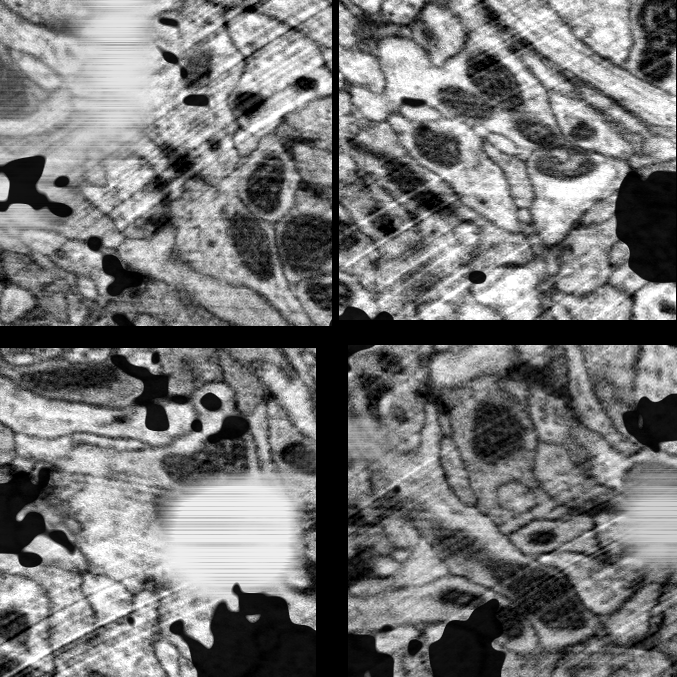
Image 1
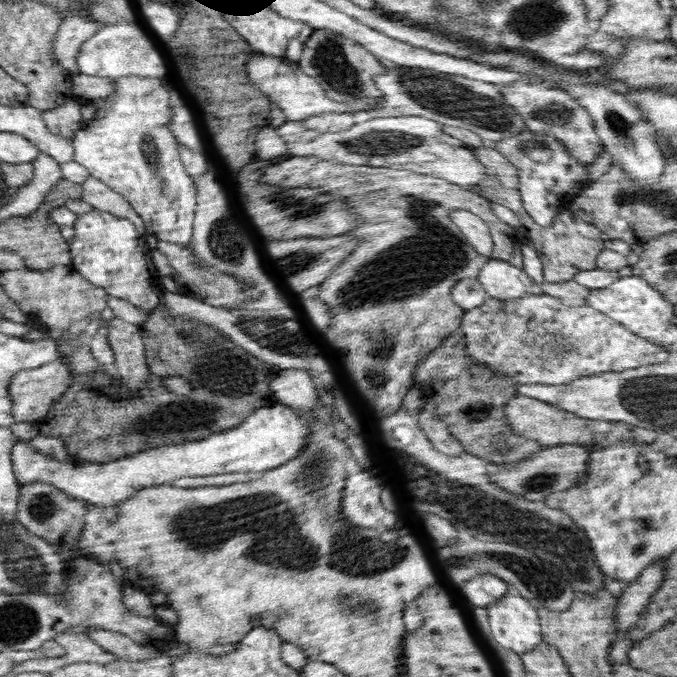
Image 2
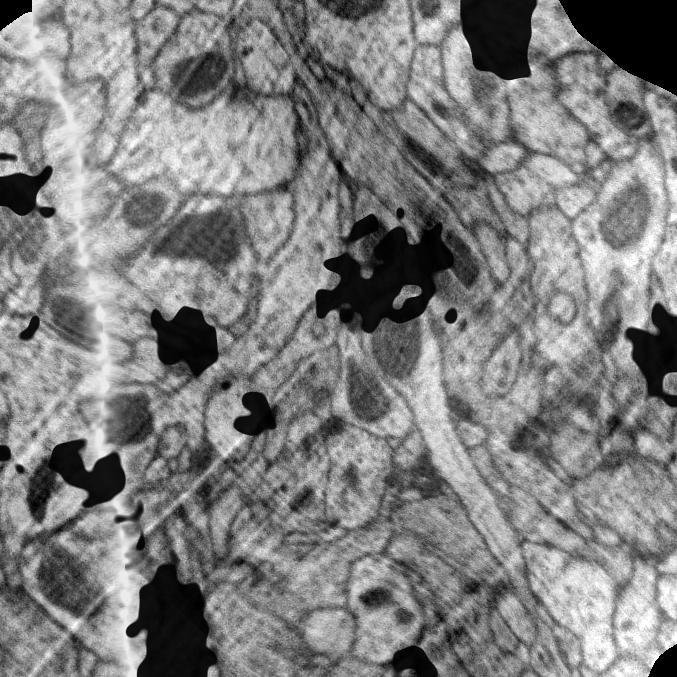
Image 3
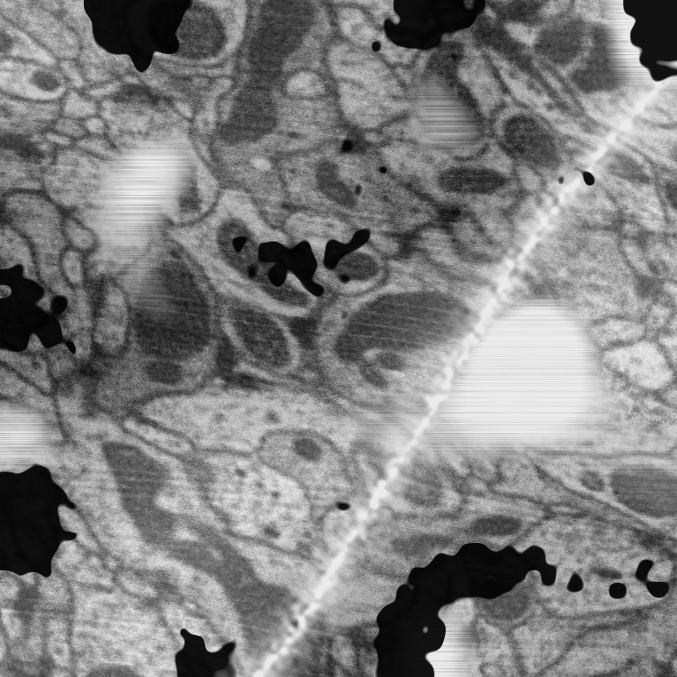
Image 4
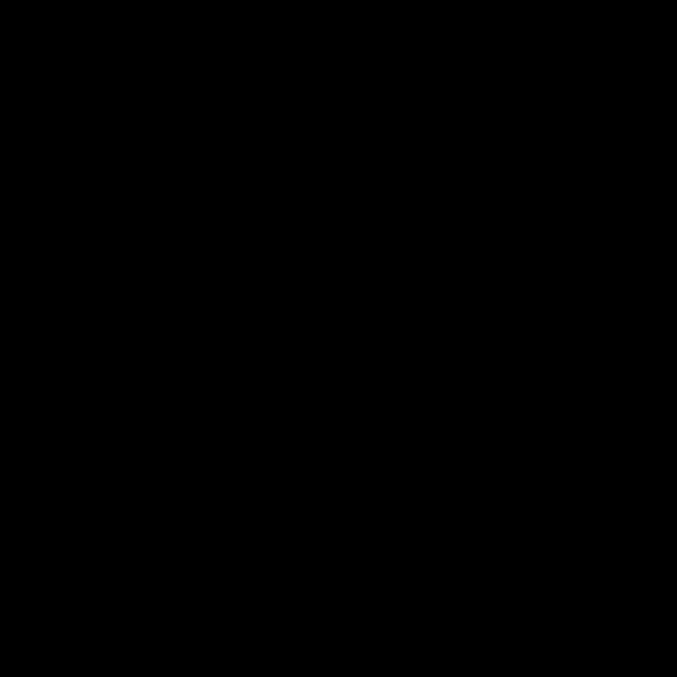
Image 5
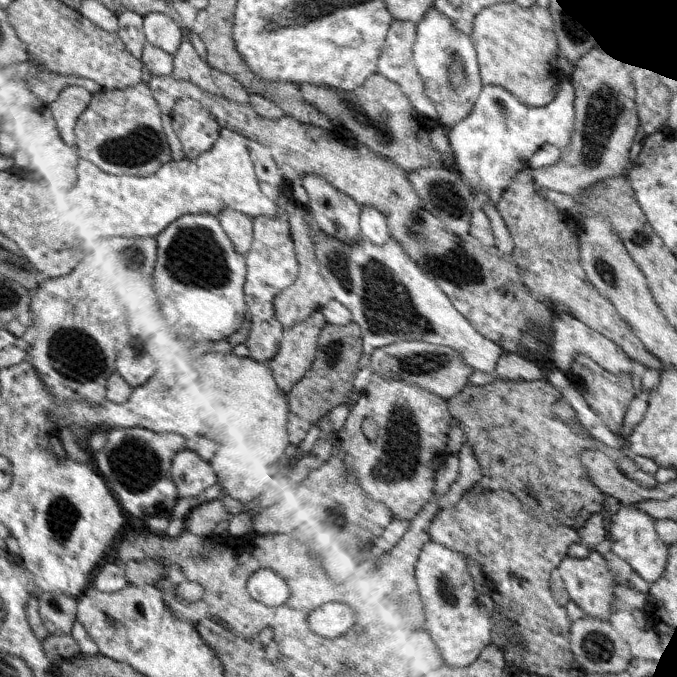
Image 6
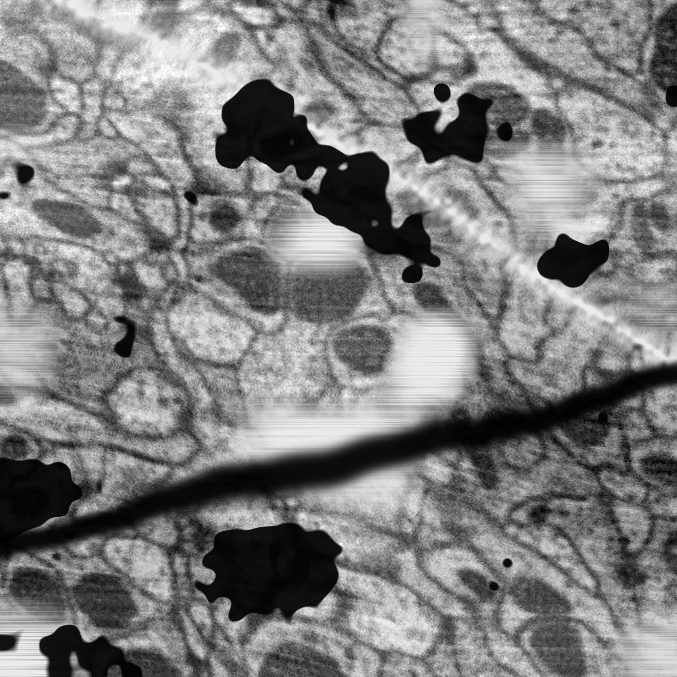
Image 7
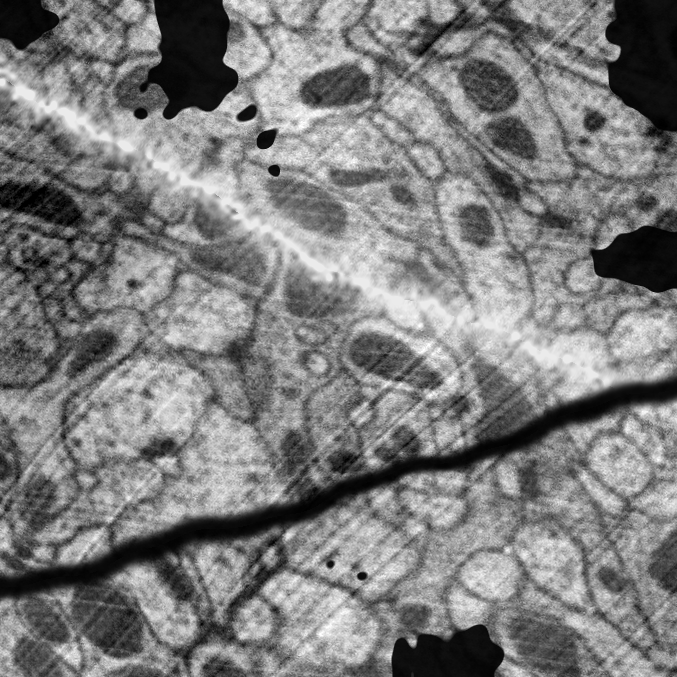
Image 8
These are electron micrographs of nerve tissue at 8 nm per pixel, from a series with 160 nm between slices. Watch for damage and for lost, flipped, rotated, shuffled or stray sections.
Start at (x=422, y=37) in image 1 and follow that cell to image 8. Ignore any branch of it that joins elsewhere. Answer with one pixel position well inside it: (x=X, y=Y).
(x=445, y=12)

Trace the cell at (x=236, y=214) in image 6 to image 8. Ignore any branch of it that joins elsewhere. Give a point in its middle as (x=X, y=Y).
(x=202, y=316)

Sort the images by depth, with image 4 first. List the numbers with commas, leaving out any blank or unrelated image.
4, 2, 1, 7, 8, 3, 6

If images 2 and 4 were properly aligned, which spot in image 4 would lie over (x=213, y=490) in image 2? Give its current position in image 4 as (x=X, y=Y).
(x=141, y=444)

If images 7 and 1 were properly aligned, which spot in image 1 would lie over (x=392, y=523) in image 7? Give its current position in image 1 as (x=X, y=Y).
(x=405, y=569)

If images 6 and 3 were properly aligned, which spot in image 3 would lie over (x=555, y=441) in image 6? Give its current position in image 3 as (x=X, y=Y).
(x=502, y=489)

